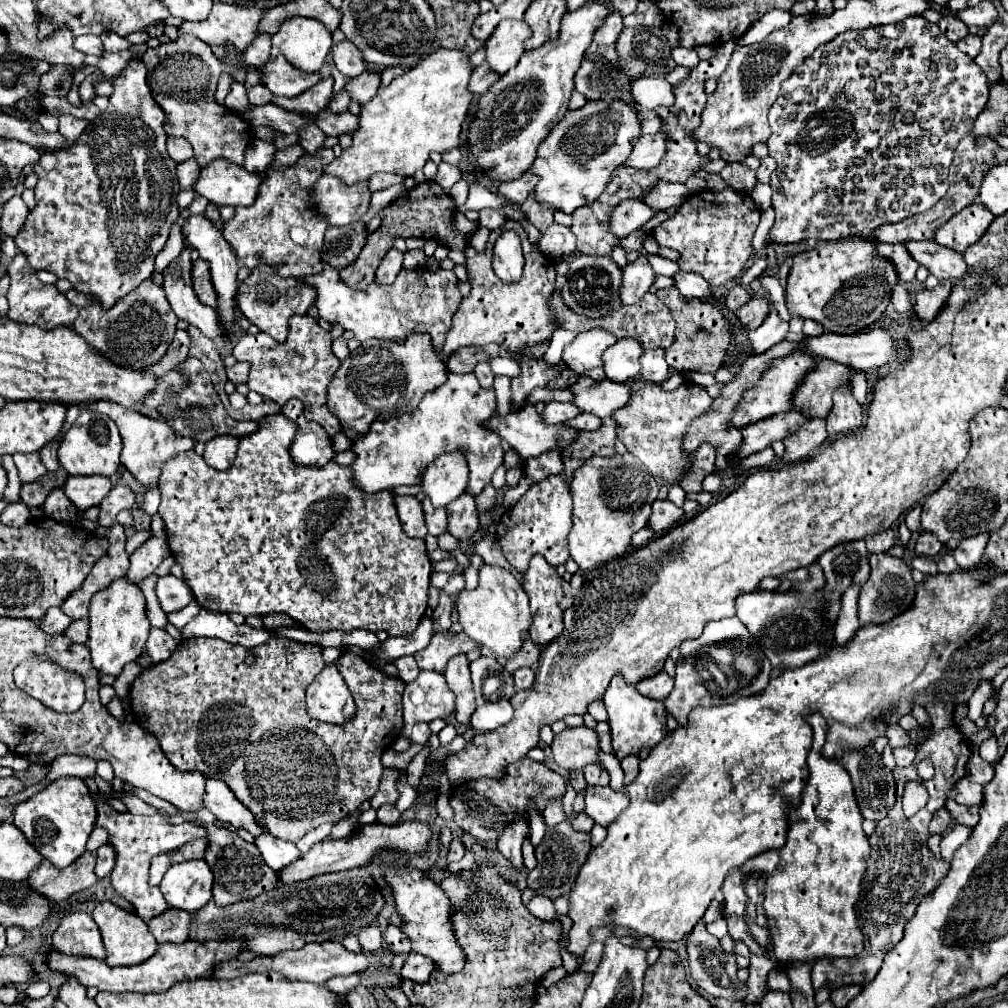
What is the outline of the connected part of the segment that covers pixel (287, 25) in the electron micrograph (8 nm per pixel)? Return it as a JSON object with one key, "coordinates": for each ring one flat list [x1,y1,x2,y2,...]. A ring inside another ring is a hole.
{"coordinates":[[290,17,272,37,272,57,284,55,300,71,314,73,322,69,330,45,332,33,322,23,306,17]]}

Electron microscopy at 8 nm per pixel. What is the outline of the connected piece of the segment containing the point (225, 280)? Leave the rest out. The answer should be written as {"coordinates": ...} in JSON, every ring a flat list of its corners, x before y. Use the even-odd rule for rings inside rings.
{"coordinates":[[198,215,198,217,190,217,186,221,186,227,184,227,184,237,186,237,186,243,194,249,200,251,200,257,204,261,208,261,210,265,210,277,212,277,212,285,214,289,218,291,218,321,220,321,220,327,226,331,226,337,232,333,232,327,236,325,236,295,238,295,238,259,234,255,234,249,230,247,230,243,226,243,226,239,222,239,222,233,220,229,214,227,212,221,208,221,206,217]]}

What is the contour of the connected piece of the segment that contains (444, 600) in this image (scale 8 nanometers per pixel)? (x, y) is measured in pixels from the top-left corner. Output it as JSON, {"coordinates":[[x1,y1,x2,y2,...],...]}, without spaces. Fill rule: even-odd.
{"coordinates":[[440,591,440,601,438,607,432,613,434,619,434,631,450,631,450,613,452,613,452,597,446,591]]}

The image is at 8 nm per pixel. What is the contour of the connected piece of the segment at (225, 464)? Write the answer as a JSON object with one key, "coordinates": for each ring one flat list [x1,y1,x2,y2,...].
{"coordinates":[[214,437,206,443,206,449,204,449,204,461,222,471,222,469,228,469,230,463,234,461,234,455,236,455,236,449,238,449,238,439,236,437]]}

